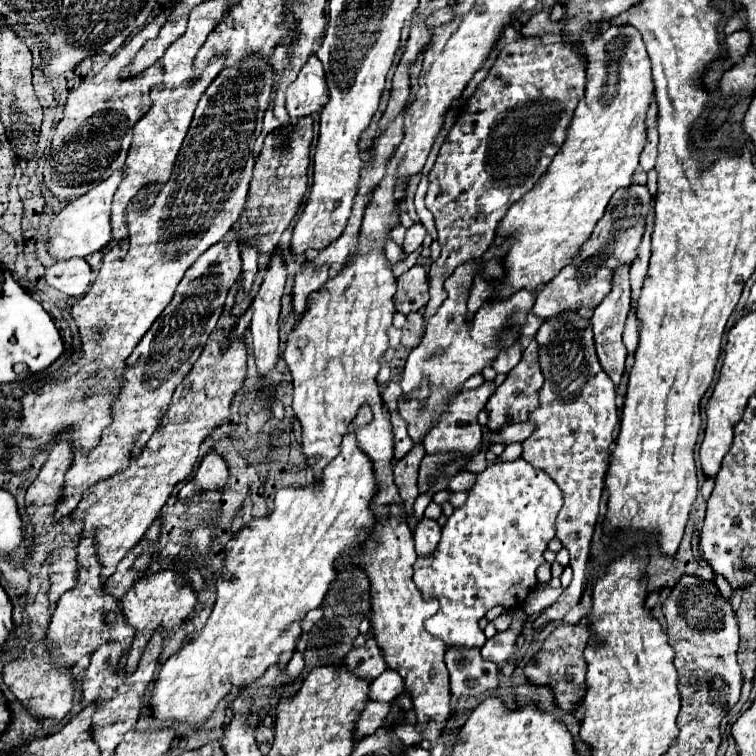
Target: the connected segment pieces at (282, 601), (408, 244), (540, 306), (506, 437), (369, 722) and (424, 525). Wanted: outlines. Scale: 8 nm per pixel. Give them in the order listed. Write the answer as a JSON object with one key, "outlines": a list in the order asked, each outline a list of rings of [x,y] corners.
{"outlines":[[[[368,406],[360,408],[358,418],[356,418],[354,424],[350,426],[350,432],[344,436],[342,452],[324,468],[322,484],[314,484],[314,486],[310,486],[310,488],[280,488],[280,490],[276,492],[274,512],[272,512],[270,516],[266,516],[266,518],[256,518],[256,520],[248,522],[248,524],[238,532],[238,536],[234,536],[234,538],[226,544],[226,548],[224,548],[222,578],[218,578],[218,584],[216,584],[216,588],[218,588],[216,606],[214,606],[214,610],[212,610],[208,622],[206,622],[206,626],[202,628],[200,636],[198,636],[196,640],[184,642],[184,646],[180,648],[180,652],[176,652],[176,654],[160,668],[160,672],[158,672],[158,676],[156,676],[156,684],[154,684],[152,696],[150,696],[150,700],[148,700],[148,710],[150,710],[152,716],[156,716],[158,720],[178,720],[178,722],[186,722],[186,724],[192,726],[192,728],[202,728],[202,726],[208,722],[208,718],[214,714],[218,702],[220,702],[222,698],[226,698],[226,696],[232,692],[232,688],[242,690],[242,688],[250,686],[250,684],[256,682],[260,676],[264,676],[264,672],[266,672],[270,666],[278,666],[280,670],[286,668],[288,660],[292,658],[292,654],[294,654],[294,650],[296,650],[296,640],[298,640],[298,636],[302,634],[298,622],[304,620],[304,616],[306,616],[310,610],[314,610],[314,608],[318,608],[318,606],[322,604],[322,600],[324,600],[324,596],[326,596],[326,592],[328,592],[328,588],[330,588],[330,582],[336,578],[334,562],[340,560],[340,558],[346,558],[348,554],[352,554],[354,550],[358,550],[360,544],[362,544],[362,540],[364,540],[364,536],[366,536],[366,532],[368,532],[368,530],[372,528],[372,524],[374,524],[374,516],[372,516],[372,510],[370,510],[370,502],[372,502],[372,496],[374,496],[374,492],[376,492],[376,480],[374,480],[372,464],[370,464],[368,456],[364,456],[364,452],[360,452],[360,448],[358,448],[358,444],[356,444],[356,436],[354,436],[354,430],[356,430],[358,426],[368,424],[370,420],[372,420],[370,408],[368,408]]],[[[414,224],[412,228],[408,228],[408,230],[406,230],[406,238],[404,238],[402,250],[404,250],[406,254],[414,252],[414,250],[422,244],[424,236],[426,236],[426,228],[424,228],[422,224]]],[[[630,186],[628,194],[612,196],[608,204],[608,212],[604,212],[604,216],[600,218],[600,224],[596,224],[596,232],[592,232],[580,256],[570,266],[562,268],[560,274],[538,292],[532,312],[538,318],[548,318],[560,310],[578,310],[578,308],[598,306],[600,300],[608,294],[608,288],[612,284],[612,272],[620,264],[630,264],[636,258],[636,248],[644,234],[648,204],[650,204],[650,194],[648,194],[648,188],[644,186]]],[[[526,422],[526,424],[512,424],[508,428],[504,428],[504,432],[500,432],[500,438],[504,444],[510,442],[524,442],[530,434],[534,432],[534,424]]],[[[368,700],[366,702],[366,708],[362,710],[362,714],[358,716],[356,720],[356,726],[354,726],[354,740],[360,740],[364,738],[366,734],[372,734],[378,730],[378,726],[382,726],[382,718],[386,718],[390,710],[390,704],[382,704],[382,702],[374,702],[374,700]]],[[[422,518],[414,530],[414,542],[416,542],[418,556],[428,556],[428,552],[436,550],[436,544],[440,542],[438,522],[430,520],[430,518]]]]}

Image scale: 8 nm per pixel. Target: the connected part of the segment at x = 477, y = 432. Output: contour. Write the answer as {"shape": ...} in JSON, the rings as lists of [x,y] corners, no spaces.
{"shape":[[[484,380],[482,386],[474,388],[474,390],[460,390],[456,394],[456,398],[448,404],[446,412],[442,414],[440,422],[424,436],[424,448],[428,454],[438,454],[438,452],[462,452],[468,456],[474,456],[478,452],[480,440],[482,440],[482,428],[478,426],[478,412],[486,406],[488,398],[494,394],[496,390],[496,382],[488,382]]]}

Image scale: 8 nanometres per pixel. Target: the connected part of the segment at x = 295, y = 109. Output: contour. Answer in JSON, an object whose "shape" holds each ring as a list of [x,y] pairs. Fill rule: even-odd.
{"shape":[[[314,54],[308,58],[298,78],[286,90],[286,108],[292,118],[292,126],[298,122],[300,116],[310,116],[322,110],[326,102],[328,102],[326,76],[318,56]]]}

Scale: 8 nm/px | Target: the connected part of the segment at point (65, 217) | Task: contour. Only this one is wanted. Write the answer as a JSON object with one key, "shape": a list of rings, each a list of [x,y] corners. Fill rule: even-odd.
{"shape":[[[114,172],[108,180],[94,186],[82,198],[68,202],[68,206],[50,222],[48,226],[48,254],[54,260],[70,260],[70,258],[86,258],[88,254],[100,252],[112,238],[110,234],[110,206],[112,196],[120,184],[120,172]]]}

